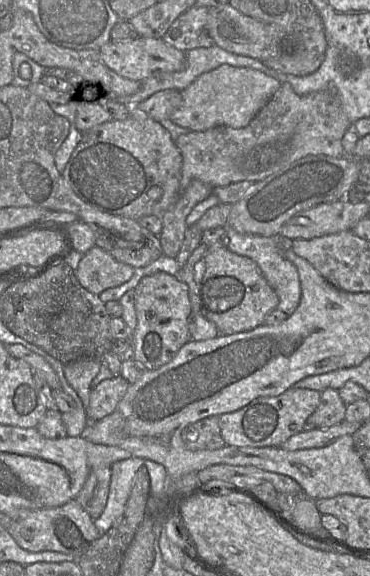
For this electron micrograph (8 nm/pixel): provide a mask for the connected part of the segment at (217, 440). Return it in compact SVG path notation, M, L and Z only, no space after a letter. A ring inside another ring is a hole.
M209 416L188 425L182 431L182 440L189 450L214 450L226 446L219 425L220 416Z

